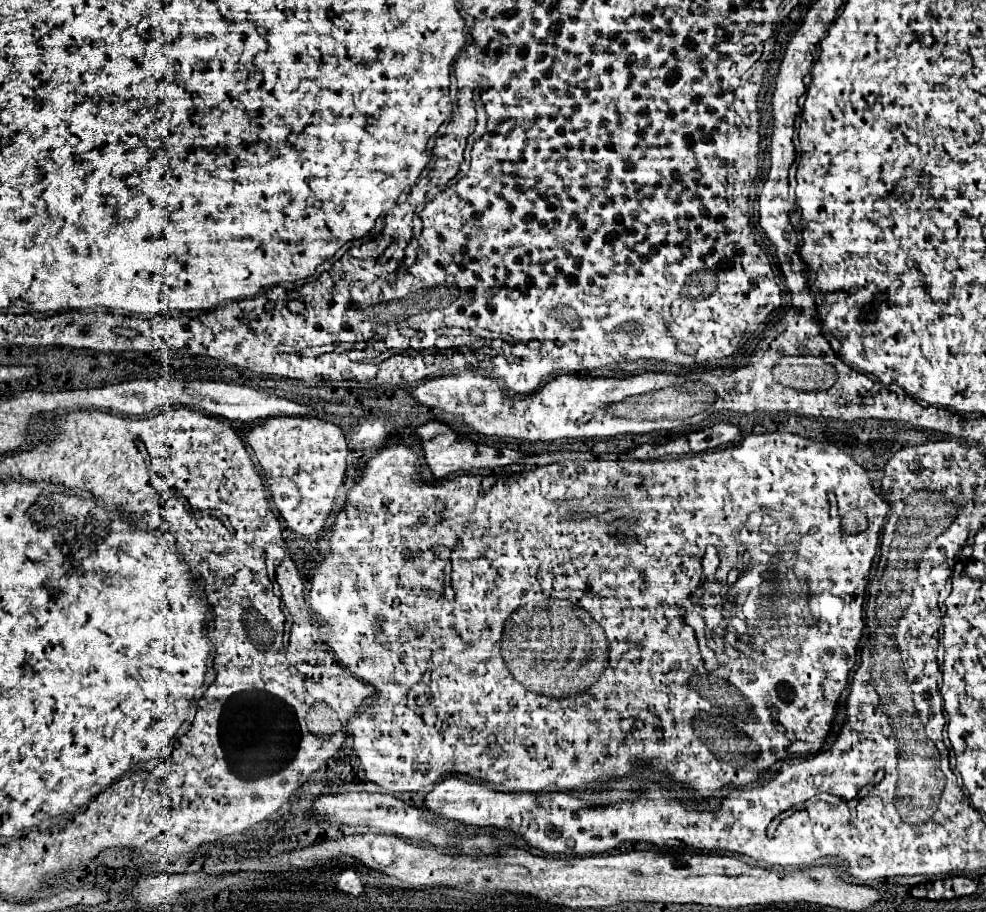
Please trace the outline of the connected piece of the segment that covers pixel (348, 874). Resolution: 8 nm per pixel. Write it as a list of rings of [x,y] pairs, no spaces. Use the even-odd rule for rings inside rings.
[[[341,870],[337,874],[337,886],[341,892],[347,892],[351,896],[359,896],[363,890],[363,884],[361,884],[359,874],[355,870]]]

